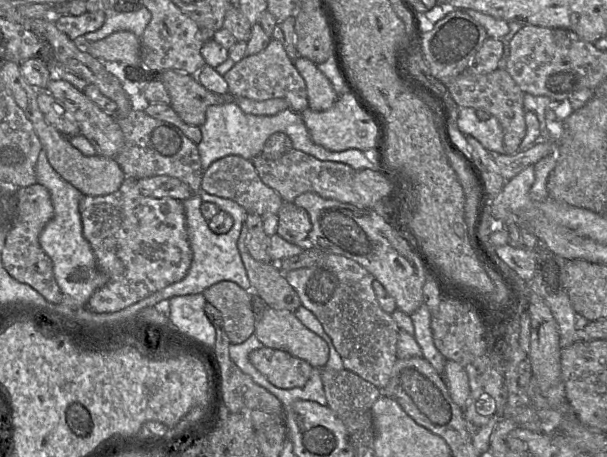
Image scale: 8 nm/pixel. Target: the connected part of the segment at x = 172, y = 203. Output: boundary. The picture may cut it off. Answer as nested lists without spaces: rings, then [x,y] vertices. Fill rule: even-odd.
[[[126,177],[114,193],[84,195],[79,203],[83,235],[93,250],[98,268],[107,276],[106,284],[88,302],[88,309],[96,313],[120,311],[181,281],[193,260],[182,201],[143,196],[138,180]]]

